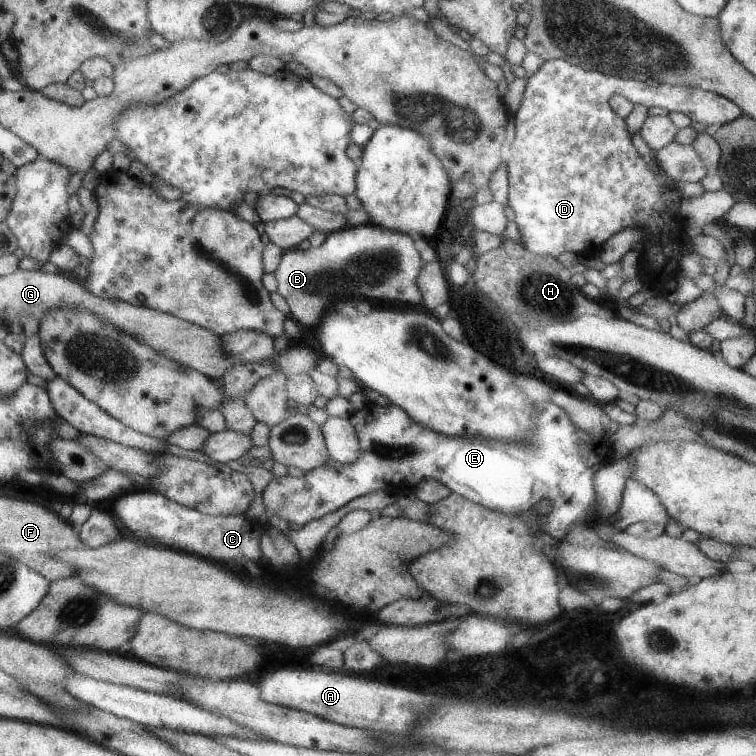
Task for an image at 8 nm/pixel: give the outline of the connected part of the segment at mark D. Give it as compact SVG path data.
M549 59L527 78L520 106L511 116L514 119L514 139L505 152L508 176L507 205L513 210L514 222L520 233L522 246L536 255L557 257L561 252L574 252L579 256L591 256L602 248L602 244L616 232L626 226L638 226L646 232L643 248L645 269L639 277L644 284L657 289L665 281L679 273L680 256L683 243L678 206L671 196L671 189L662 174L654 176L647 167L647 158L640 158L631 145L622 118L610 109L609 97L624 96L633 104L646 108L659 106L668 111L678 111L690 120L705 125L721 126L739 118L744 112L719 93L692 86L671 86L658 83L648 86L645 81L634 78L619 78L580 66L569 64L563 59Z

